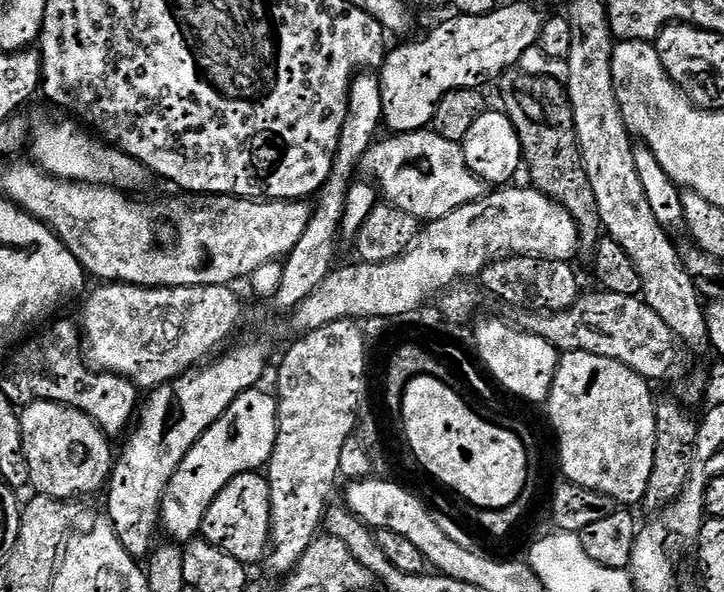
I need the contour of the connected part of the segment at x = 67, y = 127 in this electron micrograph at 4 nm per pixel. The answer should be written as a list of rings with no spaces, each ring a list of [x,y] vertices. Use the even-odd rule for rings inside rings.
[[[79,123],[76,124],[44,124],[37,132],[35,129],[30,140],[30,153],[32,152],[33,156],[31,159],[43,172],[56,177],[57,180],[107,186],[117,190],[140,188],[150,179],[148,169],[139,164],[133,156],[127,156],[115,146],[109,146],[103,139],[97,138]]]

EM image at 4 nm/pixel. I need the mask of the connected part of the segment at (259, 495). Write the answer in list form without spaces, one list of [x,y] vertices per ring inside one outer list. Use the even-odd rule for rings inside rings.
[[[259,471],[243,472],[233,478],[210,502],[200,527],[203,539],[226,554],[241,560],[245,566],[263,561],[268,550],[268,532],[272,528],[272,507],[267,479]]]

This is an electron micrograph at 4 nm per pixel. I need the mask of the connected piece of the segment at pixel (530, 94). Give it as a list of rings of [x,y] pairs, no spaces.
[[[508,70],[498,80],[500,86],[500,100],[502,111],[510,118],[514,130],[520,139],[522,164],[528,168],[528,176],[531,187],[538,189],[546,198],[558,202],[574,218],[578,226],[580,243],[584,246],[595,246],[602,238],[602,225],[598,214],[598,202],[594,194],[594,186],[590,186],[590,178],[584,169],[584,163],[580,157],[580,143],[576,137],[574,126],[574,114],[572,103],[568,100],[568,89],[560,84],[552,76],[531,76],[528,72],[520,70]]]

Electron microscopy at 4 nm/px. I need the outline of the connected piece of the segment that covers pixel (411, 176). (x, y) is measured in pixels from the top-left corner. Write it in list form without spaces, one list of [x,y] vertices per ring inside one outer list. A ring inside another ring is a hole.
[[[433,130],[389,135],[389,140],[377,139],[364,155],[362,168],[365,168],[374,181],[379,195],[387,203],[393,204],[398,210],[406,210],[406,214],[416,217],[417,221],[437,220],[470,202],[480,200],[486,195],[486,185],[478,179],[466,166],[464,149],[459,143],[447,141]]]

